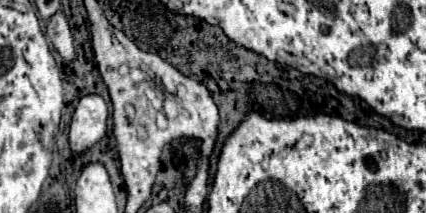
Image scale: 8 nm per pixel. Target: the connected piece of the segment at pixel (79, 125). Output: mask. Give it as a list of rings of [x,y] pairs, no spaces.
[[[85,95],[79,99],[71,127],[69,127],[69,147],[73,153],[83,153],[93,147],[107,131],[107,105],[99,95]]]

